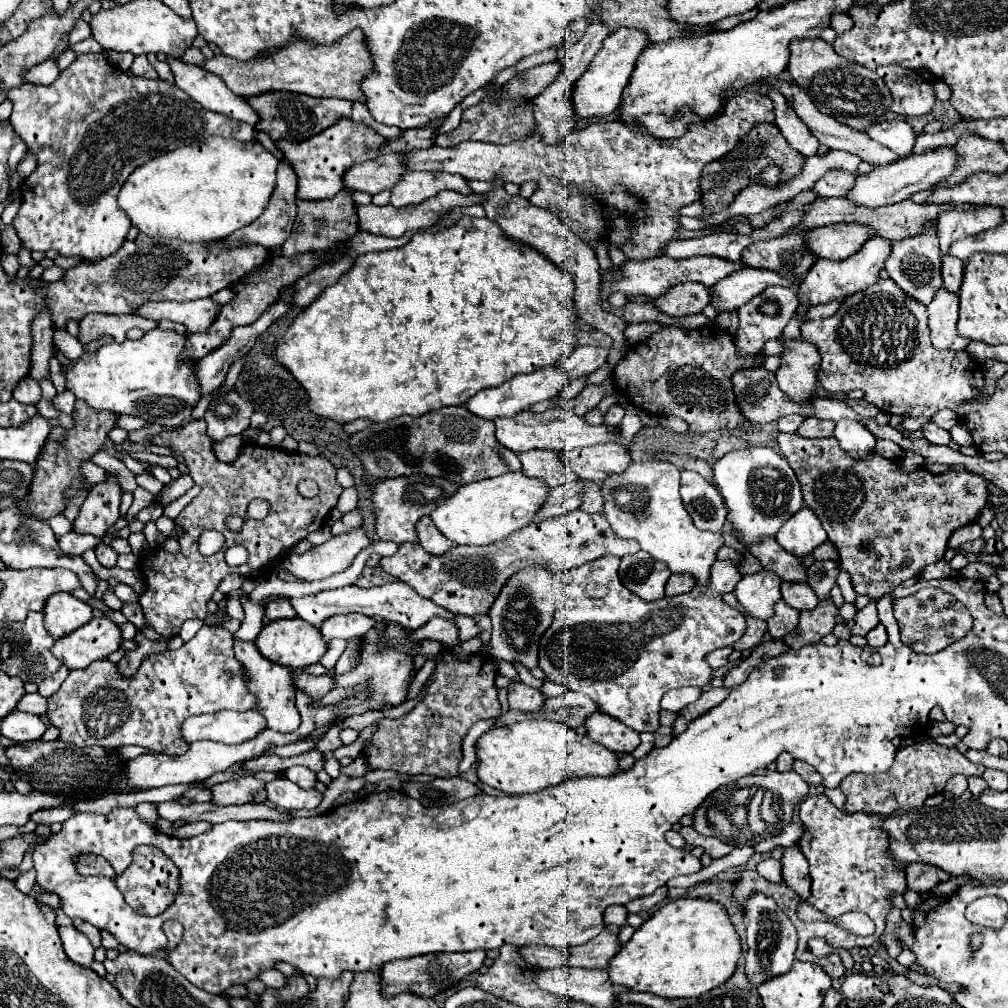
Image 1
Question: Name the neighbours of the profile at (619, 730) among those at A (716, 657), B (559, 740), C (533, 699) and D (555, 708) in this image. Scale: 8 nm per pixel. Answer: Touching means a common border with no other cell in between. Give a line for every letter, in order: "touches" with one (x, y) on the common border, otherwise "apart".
A: apart
B: touches (601, 744)
C: apart
D: touches (589, 715)

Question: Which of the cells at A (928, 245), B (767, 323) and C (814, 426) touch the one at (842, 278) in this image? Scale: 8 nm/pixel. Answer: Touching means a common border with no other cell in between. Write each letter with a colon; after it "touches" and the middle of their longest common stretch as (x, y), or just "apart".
A: touches (888, 255)
B: touches (797, 297)
C: apart

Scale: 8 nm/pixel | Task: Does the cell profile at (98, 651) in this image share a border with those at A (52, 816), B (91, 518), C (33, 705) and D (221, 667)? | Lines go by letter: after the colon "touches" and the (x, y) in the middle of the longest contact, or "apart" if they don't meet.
A: apart
B: apart
C: apart
D: touches (90, 664)

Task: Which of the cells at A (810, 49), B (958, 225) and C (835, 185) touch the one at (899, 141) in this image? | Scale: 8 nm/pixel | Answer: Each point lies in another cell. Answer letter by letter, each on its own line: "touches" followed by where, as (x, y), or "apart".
A: touches (874, 123)
B: apart
C: apart

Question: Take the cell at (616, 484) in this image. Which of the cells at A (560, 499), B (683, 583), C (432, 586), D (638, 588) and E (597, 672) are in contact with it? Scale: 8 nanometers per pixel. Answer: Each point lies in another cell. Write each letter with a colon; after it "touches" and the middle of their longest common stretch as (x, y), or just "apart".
A: apart
B: touches (689, 576)
C: touches (619, 535)
D: touches (657, 560)
E: touches (709, 577)

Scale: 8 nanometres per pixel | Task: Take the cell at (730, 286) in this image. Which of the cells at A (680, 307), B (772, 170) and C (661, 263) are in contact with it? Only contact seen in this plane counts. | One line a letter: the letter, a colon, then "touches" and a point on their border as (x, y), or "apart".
A: touches (708, 295)
B: apart
C: touches (726, 276)

